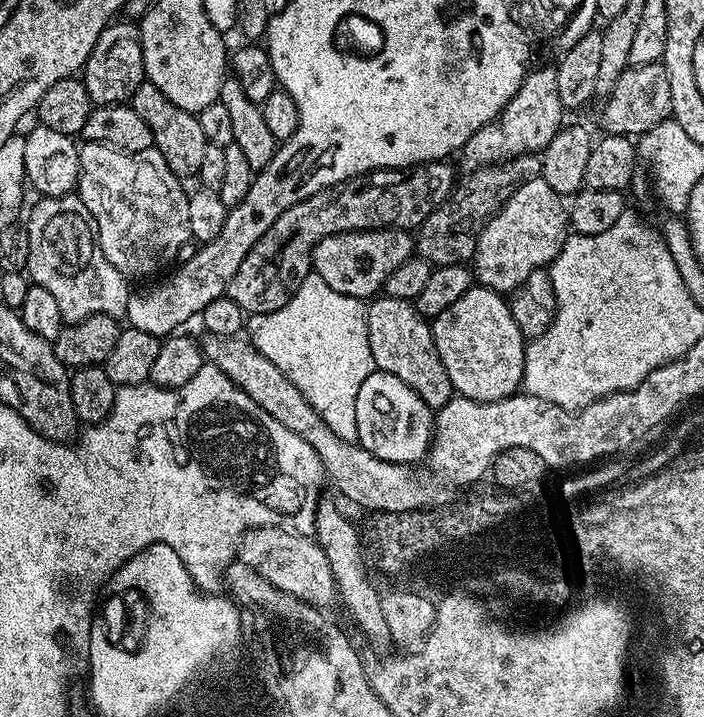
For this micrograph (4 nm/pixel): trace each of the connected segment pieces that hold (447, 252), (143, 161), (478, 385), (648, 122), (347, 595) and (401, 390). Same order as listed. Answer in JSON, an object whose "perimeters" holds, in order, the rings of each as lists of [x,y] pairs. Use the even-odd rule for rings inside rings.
{"perimeters":[[[[530,152],[467,173],[457,183],[452,195],[420,225],[414,240],[415,251],[433,266],[471,261],[476,255],[476,243],[484,225],[488,223],[488,217],[512,197],[512,191],[519,184],[539,176],[540,156]]],[[[105,144],[79,145],[80,149],[80,183],[78,195],[90,210],[92,223],[96,230],[96,238],[100,241],[102,254],[114,265],[125,278],[132,276],[152,276],[159,268],[171,265],[178,249],[193,239],[190,230],[189,193],[184,192],[181,177],[172,173],[166,166],[166,158],[160,151],[147,148],[141,152],[120,152]]],[[[473,286],[458,302],[435,316],[431,326],[434,346],[446,374],[450,374],[453,393],[478,402],[498,402],[521,391],[526,339],[514,320],[509,301],[501,293]]],[[[663,63],[650,66],[630,66],[614,82],[614,86],[607,89],[604,109],[600,112],[600,124],[605,133],[614,136],[639,138],[658,126],[663,120],[672,115],[670,102],[670,82],[666,78]]],[[[321,499],[316,506],[316,543],[322,546],[326,558],[330,562],[330,570],[334,574],[336,591],[339,599],[344,600],[348,612],[360,623],[364,636],[372,644],[388,644],[390,632],[386,628],[385,615],[382,614],[380,602],[381,591],[368,581],[368,564],[364,561],[364,548],[360,545],[360,532],[340,513],[340,508],[332,500]]],[[[375,370],[362,383],[357,398],[358,437],[373,436],[377,441],[384,442],[384,400],[398,402],[406,408],[404,426],[396,428],[396,437],[390,442],[393,452],[391,455],[396,458],[411,458],[416,462],[423,461],[428,455],[432,442],[434,412],[426,406],[426,402],[422,402],[422,398],[418,398],[418,394],[414,394],[414,390],[410,390],[410,386],[406,386],[406,382],[402,382],[402,378],[394,378],[394,374]],[[408,456],[413,456],[413,458]]]]}

